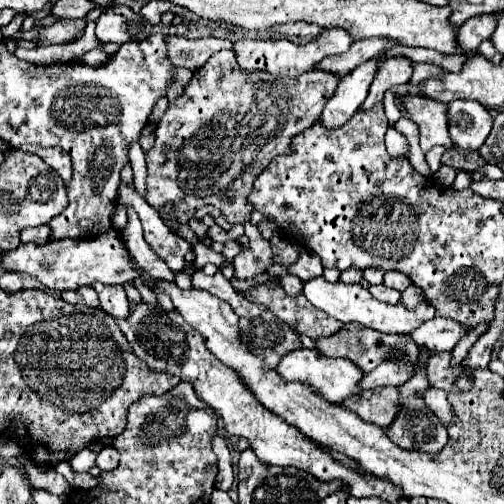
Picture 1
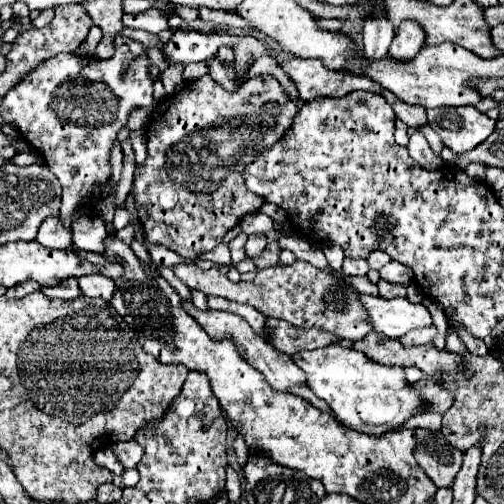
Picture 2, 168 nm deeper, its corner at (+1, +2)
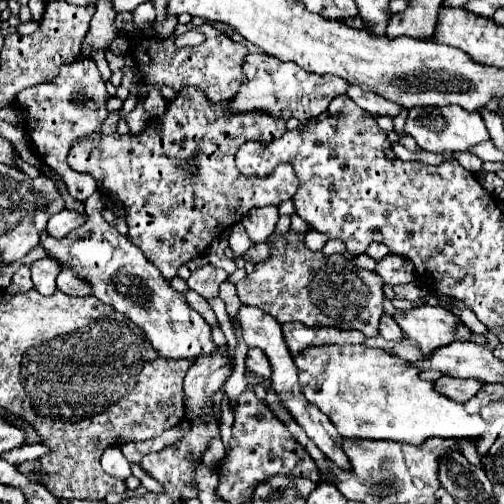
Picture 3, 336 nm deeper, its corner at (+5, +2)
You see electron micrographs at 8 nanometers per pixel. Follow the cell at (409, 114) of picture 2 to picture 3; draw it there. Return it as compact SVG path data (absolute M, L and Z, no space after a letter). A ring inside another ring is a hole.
M352 85L346 93L348 93L348 97L350 97L350 99L354 99L354 101L358 103L358 107L362 107L364 111L370 111L370 113L396 117L396 115L402 111L402 107L400 107L400 105L394 105L394 103L386 101L384 97L378 97L378 93L370 93L370 91L358 89L356 85Z

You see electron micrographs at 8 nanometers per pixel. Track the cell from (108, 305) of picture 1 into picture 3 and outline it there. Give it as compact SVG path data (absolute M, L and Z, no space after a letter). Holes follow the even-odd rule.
M62 269L56 279L56 285L66 295L76 295L76 297L90 295L90 283L84 277L78 277L78 273L74 273L72 269Z

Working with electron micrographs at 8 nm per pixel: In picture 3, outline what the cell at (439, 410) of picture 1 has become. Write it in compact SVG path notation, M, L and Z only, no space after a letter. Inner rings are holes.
M442 375L438 381L434 381L434 387L438 389L438 393L466 403L468 399L472 399L476 395L476 391L482 387L482 381L474 381L474 379L454 379L448 375Z

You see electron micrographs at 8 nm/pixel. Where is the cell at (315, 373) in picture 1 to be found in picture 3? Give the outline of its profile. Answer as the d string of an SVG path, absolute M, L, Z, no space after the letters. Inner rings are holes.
M322 345L322 347L308 347L308 349L304 349L302 353L298 353L294 357L294 363L298 367L298 377L300 377L300 387L302 387L304 397L310 403L316 403L320 407L320 411L330 417L330 421L334 423L334 427L338 429L338 433L342 437L350 437L350 439L388 439L388 441L396 441L396 443L414 443L414 445L418 445L418 443L422 443L428 437L480 437L486 431L486 425L480 419L480 415L468 415L464 411L462 403L450 401L448 397L444 397L438 391L434 391L434 383L432 381L422 381L418 377L420 371L416 367L408 367L406 361L398 359L396 355L392 355L392 353L384 351L384 349L370 349L370 347L364 347L364 345Z

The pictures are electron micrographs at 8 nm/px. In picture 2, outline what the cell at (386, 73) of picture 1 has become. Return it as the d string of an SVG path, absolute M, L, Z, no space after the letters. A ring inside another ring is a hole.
M402 21L390 45L390 55L398 57L398 61L406 61L414 57L414 53L418 53L418 49L424 45L424 39L426 39L426 33L418 23Z

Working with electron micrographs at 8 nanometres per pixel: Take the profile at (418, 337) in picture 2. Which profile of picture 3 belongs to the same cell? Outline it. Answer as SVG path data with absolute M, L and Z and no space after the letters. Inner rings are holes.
M384 313L380 319L380 333L388 341L402 341L402 335L404 335L402 329L398 329L398 325L392 319L388 319L388 313Z

